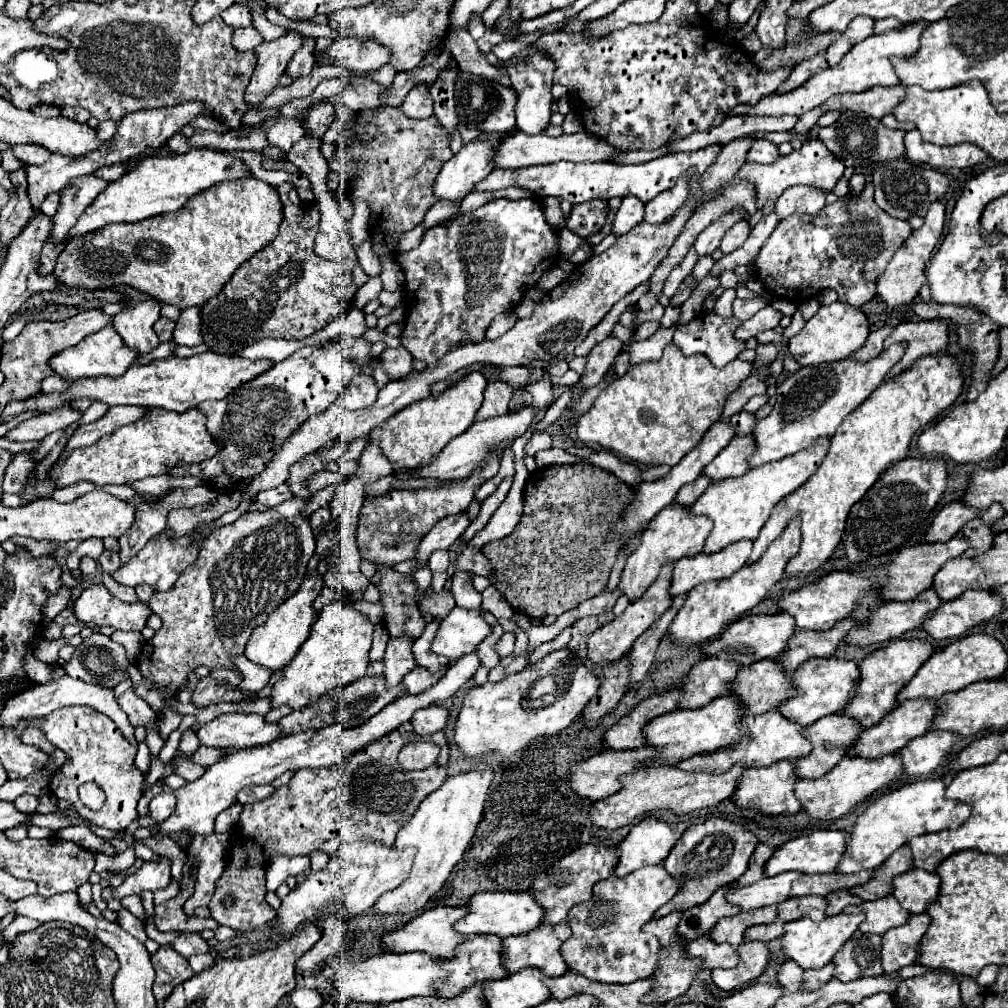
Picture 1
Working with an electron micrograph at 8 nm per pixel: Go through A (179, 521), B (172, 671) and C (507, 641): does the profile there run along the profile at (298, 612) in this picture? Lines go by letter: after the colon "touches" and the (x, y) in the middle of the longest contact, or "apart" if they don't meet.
A: apart
B: touches (272, 612)
C: apart

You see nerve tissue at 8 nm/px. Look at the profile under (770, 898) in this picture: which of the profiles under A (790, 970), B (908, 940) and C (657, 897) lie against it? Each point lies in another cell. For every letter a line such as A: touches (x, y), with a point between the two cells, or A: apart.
A: apart
B: apart
C: apart

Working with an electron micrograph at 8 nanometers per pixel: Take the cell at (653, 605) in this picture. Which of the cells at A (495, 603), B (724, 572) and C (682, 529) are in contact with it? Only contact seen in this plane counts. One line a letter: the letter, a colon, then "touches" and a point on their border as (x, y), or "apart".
A: apart
B: touches (670, 582)
C: touches (652, 582)

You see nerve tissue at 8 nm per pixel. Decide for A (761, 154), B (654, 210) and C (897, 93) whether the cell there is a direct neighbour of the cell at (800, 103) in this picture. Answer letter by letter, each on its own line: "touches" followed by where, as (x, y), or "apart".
A: apart
B: apart
C: touches (860, 91)

